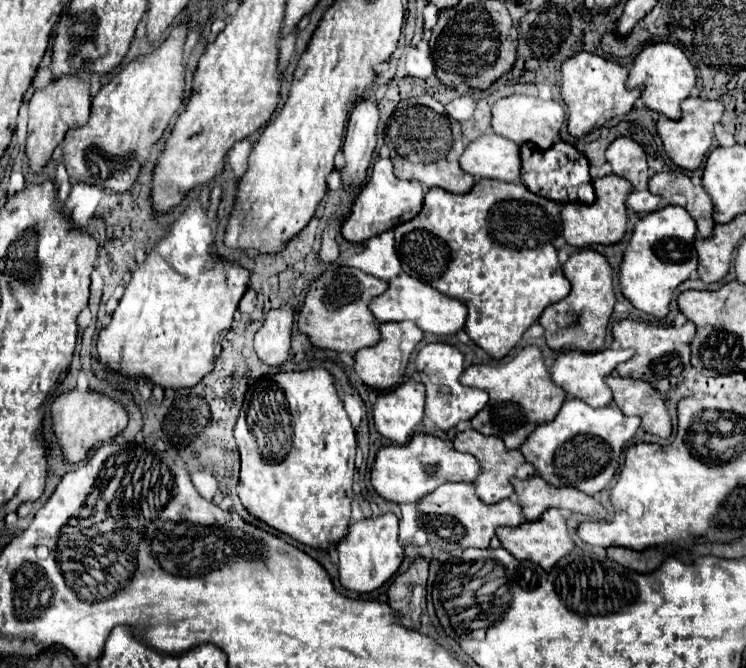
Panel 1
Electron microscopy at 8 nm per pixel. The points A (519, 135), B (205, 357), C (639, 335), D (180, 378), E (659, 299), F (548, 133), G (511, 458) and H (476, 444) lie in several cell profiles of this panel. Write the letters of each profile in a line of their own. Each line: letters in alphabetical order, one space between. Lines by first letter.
A F
B D
C
E
G H

